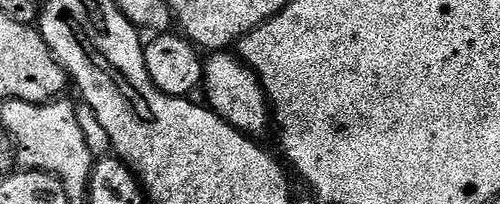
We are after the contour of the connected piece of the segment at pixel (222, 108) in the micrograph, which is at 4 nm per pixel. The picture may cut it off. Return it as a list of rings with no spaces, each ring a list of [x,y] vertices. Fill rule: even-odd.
[[[215,52],[204,61],[202,89],[207,90],[206,105],[224,118],[234,130],[248,136],[260,136],[266,132],[267,125],[272,125],[273,111],[259,77],[234,53]]]

